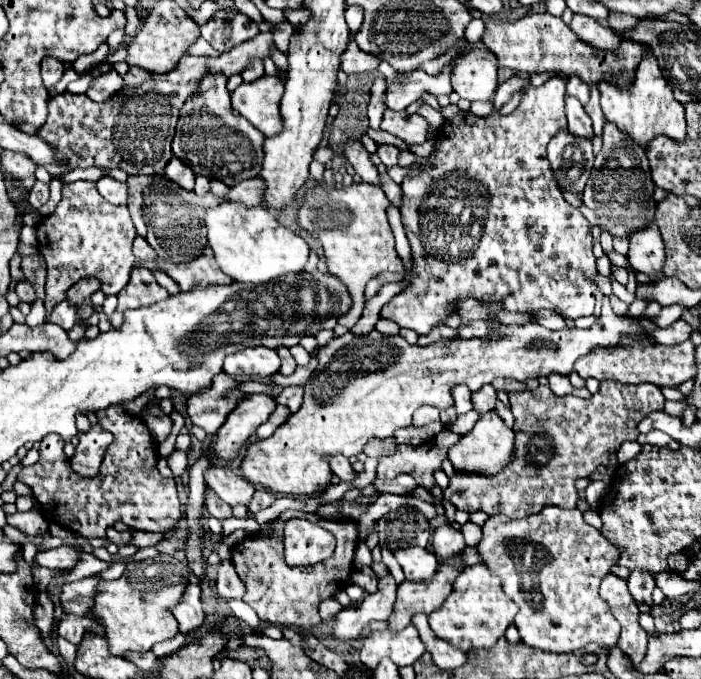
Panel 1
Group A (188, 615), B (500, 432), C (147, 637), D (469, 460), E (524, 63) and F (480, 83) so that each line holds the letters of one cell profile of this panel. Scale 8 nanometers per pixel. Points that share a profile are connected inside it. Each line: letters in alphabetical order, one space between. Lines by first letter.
A
B D
C
E
F

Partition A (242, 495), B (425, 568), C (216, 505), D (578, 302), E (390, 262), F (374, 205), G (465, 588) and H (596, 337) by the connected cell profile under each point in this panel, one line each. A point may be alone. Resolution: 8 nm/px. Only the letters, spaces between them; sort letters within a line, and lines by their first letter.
A
B
C
D
E F
G
H

